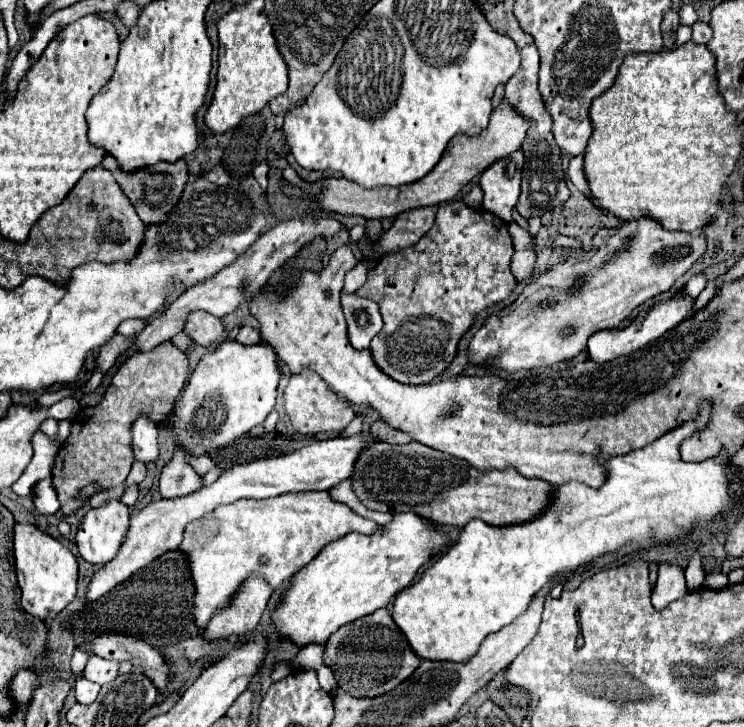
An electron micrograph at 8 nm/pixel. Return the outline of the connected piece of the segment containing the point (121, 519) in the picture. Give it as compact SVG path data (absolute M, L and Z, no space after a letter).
M111 502L101 508L91 508L77 530L79 554L91 564L107 564L119 552L129 528L129 508L121 502Z

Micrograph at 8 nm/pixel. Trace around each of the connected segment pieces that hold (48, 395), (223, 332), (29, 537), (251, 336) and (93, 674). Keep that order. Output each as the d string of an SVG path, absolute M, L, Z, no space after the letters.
M70 388L59 390L57 392L45 392L38 398L37 403L41 406L49 407L66 396L69 396L71 392L72 389Z
M191 312L191 316L187 316L185 332L191 338L195 338L195 342L199 346L205 346L205 348L227 338L227 328L225 328L223 320L217 316L211 316L207 312Z
M15 524L15 572L17 584L21 588L21 606L39 620L57 616L75 596L79 566L77 558L69 548L65 548L51 534L43 532L35 524Z
M241 326L237 338L239 338L239 344L243 344L243 346L251 346L251 344L261 342L261 334L251 326Z
M91 654L89 660L87 660L83 678L91 680L91 682L95 682L95 684L105 686L105 684L109 684L109 682L115 680L115 676L117 676L117 668L119 668L117 662L113 662L113 660L103 660L103 658Z

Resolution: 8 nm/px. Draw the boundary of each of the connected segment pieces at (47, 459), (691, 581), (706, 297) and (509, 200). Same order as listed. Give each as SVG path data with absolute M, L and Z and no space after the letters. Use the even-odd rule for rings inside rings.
M63 420L59 422L59 432L57 432L57 440L45 436L41 430L37 430L31 438L33 444L33 458L29 462L29 466L25 468L25 472L21 474L21 478L13 484L13 492L17 496L27 496L33 492L33 486L37 482L41 482L43 478L51 476L51 468L55 464L55 456L63 444L63 440L69 436L71 430L71 422Z
M695 554L695 556L691 558L691 562L689 562L689 566L685 568L685 580L687 580L687 588L689 588L689 590L697 590L697 588L703 586L705 572L703 572L699 554Z
M716 279L708 281L705 289L699 294L699 296L696 299L695 302L695 308L693 309L693 314L695 312L698 312L708 304L708 302L711 300L711 298L714 297L715 294L715 285L716 285Z
M523 150L511 152L509 158L499 160L483 170L481 188L483 188L483 206L505 222L511 222L511 210L519 198L523 172Z

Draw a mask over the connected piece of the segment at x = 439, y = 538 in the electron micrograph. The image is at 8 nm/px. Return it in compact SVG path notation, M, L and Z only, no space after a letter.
M413 512L397 514L393 522L385 524L383 530L377 534L371 536L347 534L339 540L333 540L315 556L315 560L311 560L311 564L307 564L297 574L293 574L291 584L279 596L279 602L271 612L271 626L275 626L283 638L291 640L291 644L299 648L307 644L325 644L329 636L337 632L343 624L349 624L393 602L393 598L413 580L419 566L423 566L447 542L449 538L441 534L439 528L427 526L425 520Z

